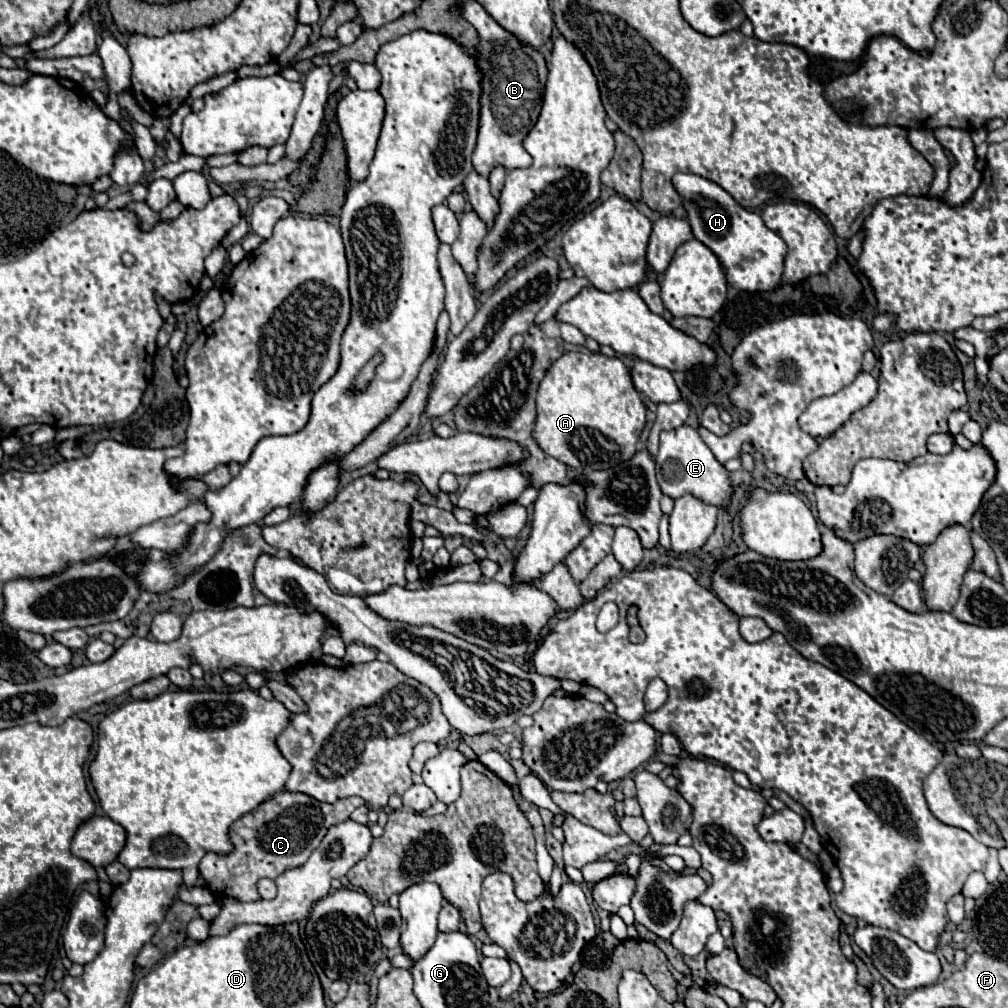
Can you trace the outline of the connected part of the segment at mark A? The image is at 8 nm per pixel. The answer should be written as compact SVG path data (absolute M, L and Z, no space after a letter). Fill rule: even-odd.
M568 351L550 365L540 381L532 437L550 457L578 473L588 473L628 461L636 453L644 423L646 407L622 359Z

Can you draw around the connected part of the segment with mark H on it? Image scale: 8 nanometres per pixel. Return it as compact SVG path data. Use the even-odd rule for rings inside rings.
M676 173L674 185L684 195L684 207L694 237L720 257L726 281L738 291L776 291L784 273L784 239L770 231L758 213L740 207L730 193L704 177L694 173Z

